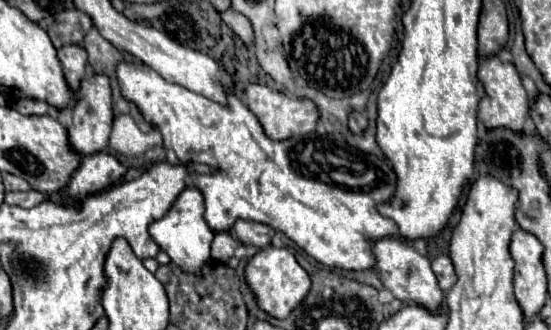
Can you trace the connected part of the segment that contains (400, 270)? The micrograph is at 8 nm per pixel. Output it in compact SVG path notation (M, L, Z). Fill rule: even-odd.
M384 238L376 240L372 244L374 256L376 256L376 272L384 286L398 298L398 300L410 300L422 308L426 308L430 314L440 314L444 308L444 294L438 286L438 280L430 268L430 262L426 256L418 254L412 246L404 244L396 238Z

